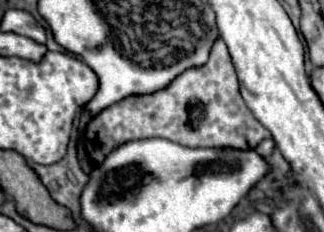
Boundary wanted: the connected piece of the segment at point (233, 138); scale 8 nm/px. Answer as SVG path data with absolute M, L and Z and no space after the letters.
M215 39L205 65L183 71L161 91L131 95L103 109L89 123L85 135L93 135L93 139L89 139L89 157L93 165L99 166L111 149L133 139L163 137L185 147L255 149L267 133L241 99L239 81L225 43Z

